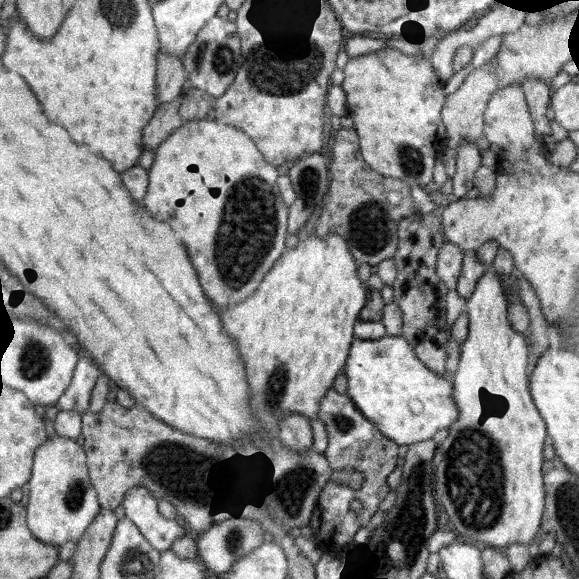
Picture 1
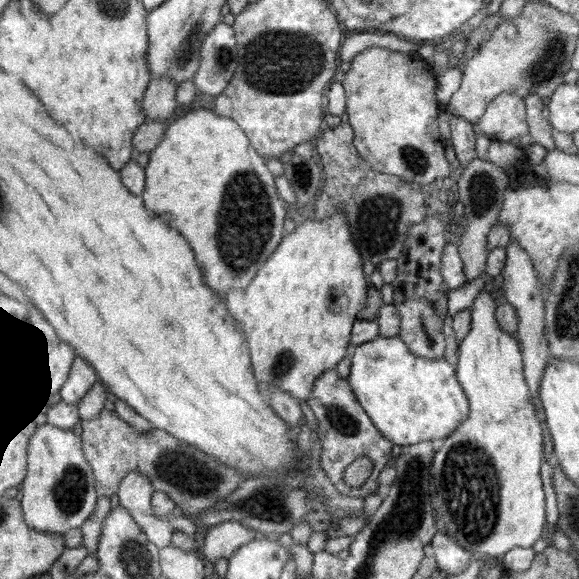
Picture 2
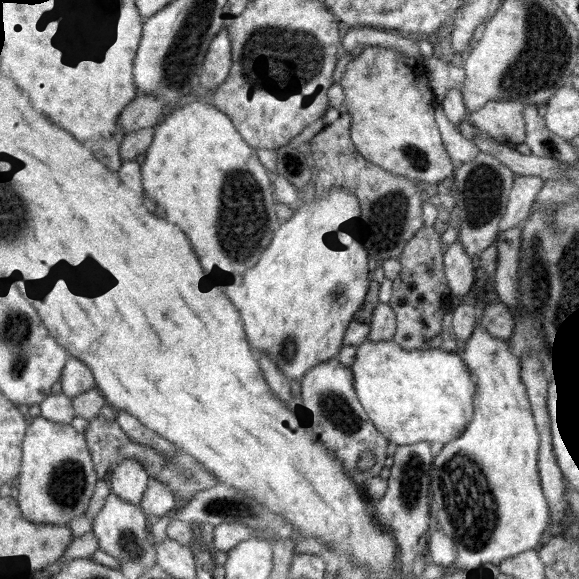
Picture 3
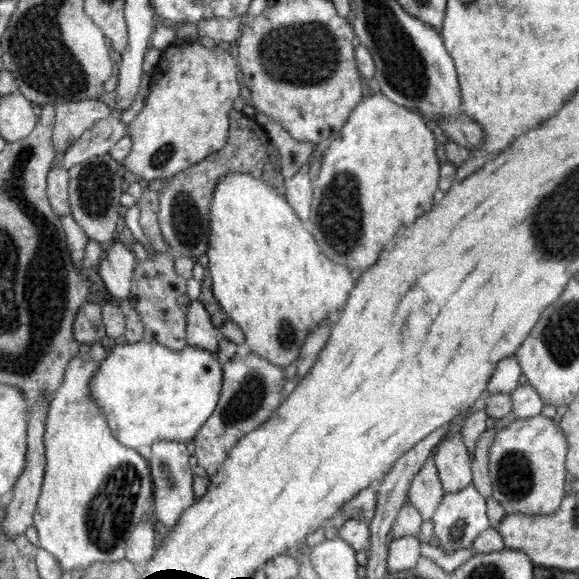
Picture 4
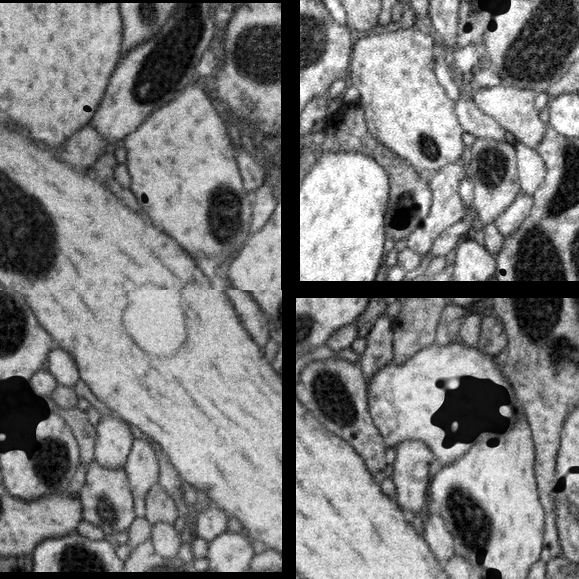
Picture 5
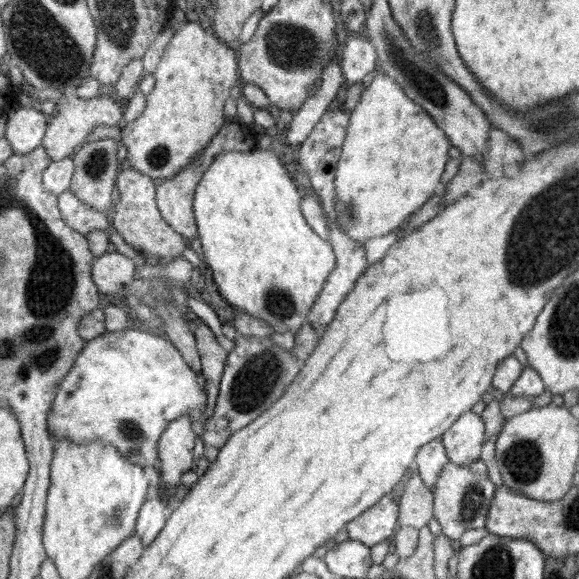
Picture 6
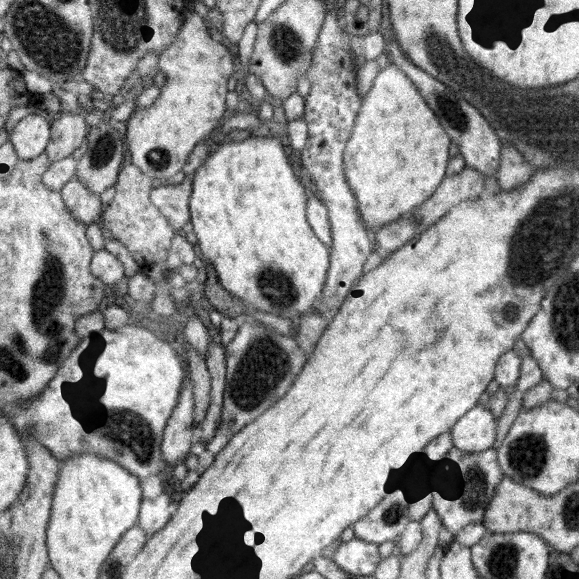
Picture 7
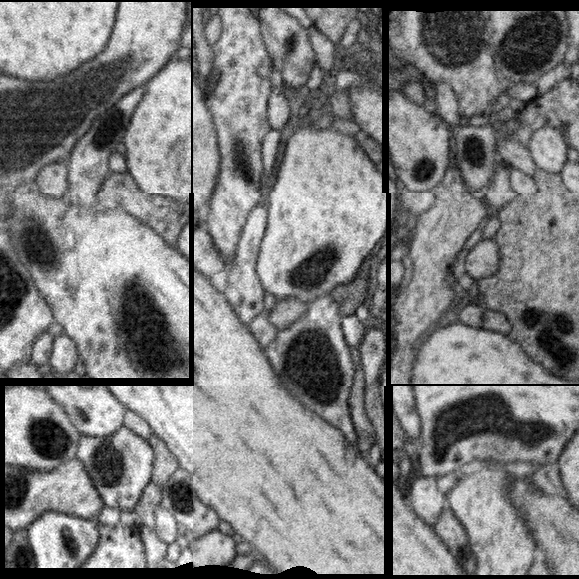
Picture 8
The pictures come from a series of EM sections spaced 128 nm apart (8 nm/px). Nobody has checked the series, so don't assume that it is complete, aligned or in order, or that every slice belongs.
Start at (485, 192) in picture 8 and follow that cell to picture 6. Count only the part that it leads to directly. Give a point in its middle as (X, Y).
(79, 217)

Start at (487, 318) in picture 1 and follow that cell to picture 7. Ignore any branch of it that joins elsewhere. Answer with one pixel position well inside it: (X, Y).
(95, 501)

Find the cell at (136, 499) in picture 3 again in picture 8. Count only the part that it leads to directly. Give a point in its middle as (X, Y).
(94, 412)

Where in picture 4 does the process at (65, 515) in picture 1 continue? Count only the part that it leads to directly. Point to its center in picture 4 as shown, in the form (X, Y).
(526, 464)

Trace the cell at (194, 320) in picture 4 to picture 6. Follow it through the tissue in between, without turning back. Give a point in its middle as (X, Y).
(213, 358)

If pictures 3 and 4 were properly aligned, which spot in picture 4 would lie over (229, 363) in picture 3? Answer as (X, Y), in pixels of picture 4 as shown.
(349, 363)

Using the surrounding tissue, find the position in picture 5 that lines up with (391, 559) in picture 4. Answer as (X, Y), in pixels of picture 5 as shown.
(179, 551)

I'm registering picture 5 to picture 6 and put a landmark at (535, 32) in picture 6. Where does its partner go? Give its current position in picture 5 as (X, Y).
(34, 35)

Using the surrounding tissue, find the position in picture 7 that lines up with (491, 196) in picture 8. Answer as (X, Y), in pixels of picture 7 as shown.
(92, 199)

